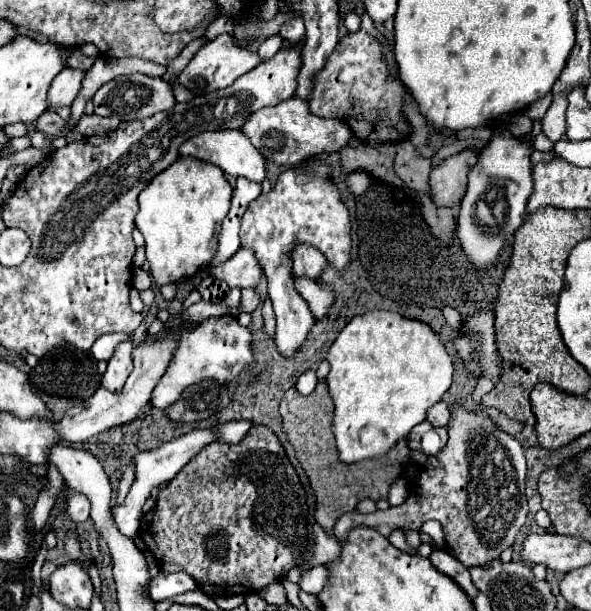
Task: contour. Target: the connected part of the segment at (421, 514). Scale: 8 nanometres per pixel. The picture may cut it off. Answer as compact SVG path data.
M463 407L453 409L447 431L449 441L445 449L429 457L403 505L369 515L353 511L337 521L335 537L341 545L347 543L353 527L371 527L383 537L389 537L397 529L419 529L429 519L437 519L443 525L449 553L465 567L483 567L499 559L499 555L515 543L515 535L525 525L529 513L521 443L503 433L489 417Z

